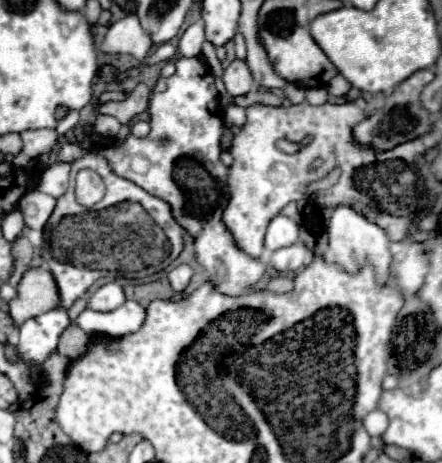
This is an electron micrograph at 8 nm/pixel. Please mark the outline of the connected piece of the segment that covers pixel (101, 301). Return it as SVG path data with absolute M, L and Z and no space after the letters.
M111 281L111 283L105 283L103 287L99 287L89 297L89 309L93 309L93 311L113 311L123 301L125 301L123 287L119 283L115 283L115 281Z

